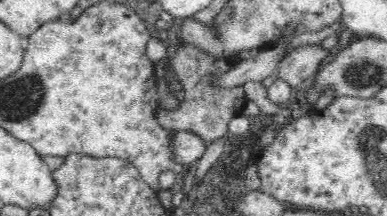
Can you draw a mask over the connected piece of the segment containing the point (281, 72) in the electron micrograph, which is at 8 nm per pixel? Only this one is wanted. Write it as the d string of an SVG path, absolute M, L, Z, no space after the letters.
M320 42L298 46L281 60L277 76L284 77L291 88L296 88L310 78L318 70L324 58L329 58L333 52L334 50L324 48Z

